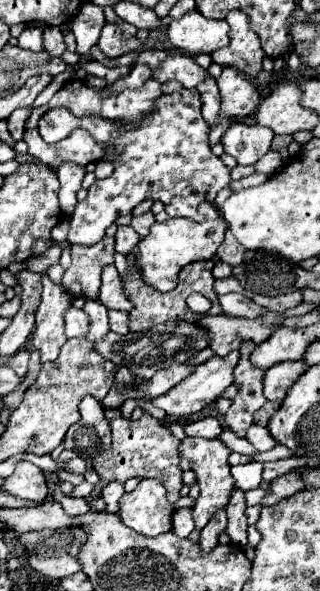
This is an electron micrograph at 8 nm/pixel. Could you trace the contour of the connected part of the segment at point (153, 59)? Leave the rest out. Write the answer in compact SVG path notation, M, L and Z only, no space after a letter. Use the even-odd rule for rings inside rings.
M143 50L137 58L137 62L145 62L151 66L151 70L157 68L157 64L161 64L163 60L167 58L167 52L165 50Z

